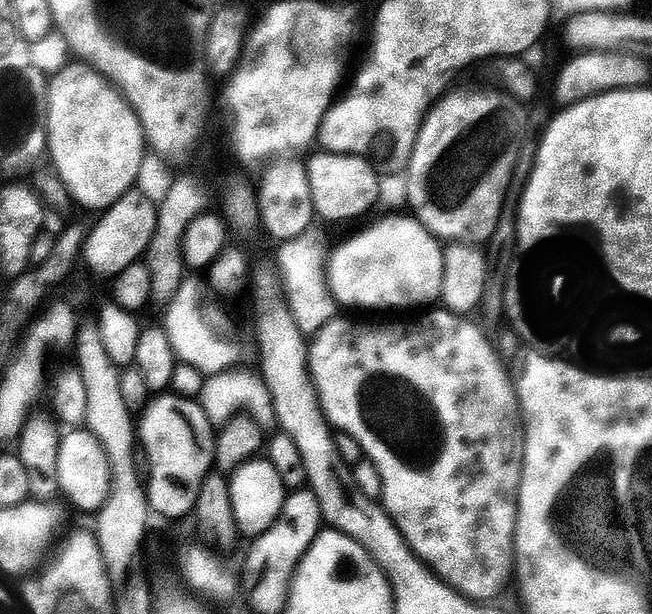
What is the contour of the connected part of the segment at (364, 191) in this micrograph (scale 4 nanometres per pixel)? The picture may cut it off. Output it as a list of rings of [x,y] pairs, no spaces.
[[[321,151],[312,161],[307,161],[306,171],[310,182],[310,198],[317,217],[332,224],[344,224],[347,220],[356,220],[364,216],[380,200],[380,180],[376,177],[377,169],[363,156],[339,156],[333,152]]]

